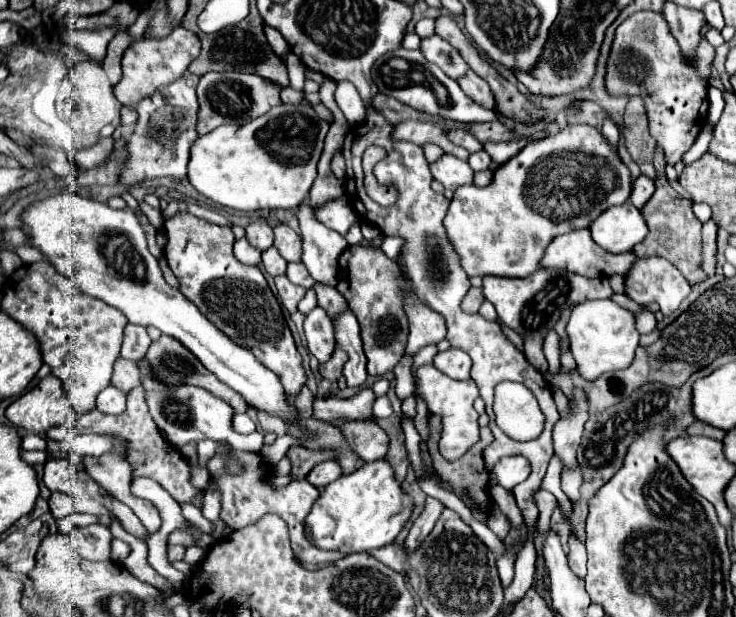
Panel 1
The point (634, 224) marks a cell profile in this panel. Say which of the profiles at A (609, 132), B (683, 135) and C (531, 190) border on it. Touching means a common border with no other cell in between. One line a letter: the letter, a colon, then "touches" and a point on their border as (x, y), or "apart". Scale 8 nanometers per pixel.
A: apart
B: apart
C: touches (605, 210)

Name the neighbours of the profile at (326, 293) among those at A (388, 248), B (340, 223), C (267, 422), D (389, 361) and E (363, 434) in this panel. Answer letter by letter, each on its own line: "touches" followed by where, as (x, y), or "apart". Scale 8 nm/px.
A: apart
B: apart
C: apart
D: touches (342, 295)
E: apart

